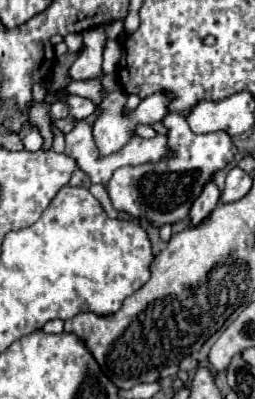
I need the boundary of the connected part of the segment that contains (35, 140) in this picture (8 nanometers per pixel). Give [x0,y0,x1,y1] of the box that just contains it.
[22,128,44,152]

